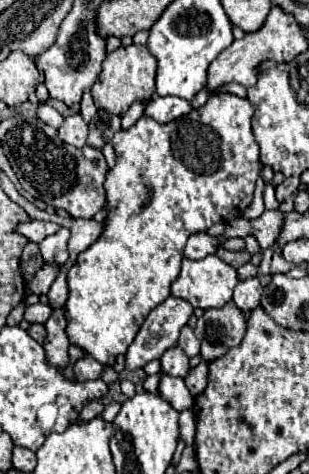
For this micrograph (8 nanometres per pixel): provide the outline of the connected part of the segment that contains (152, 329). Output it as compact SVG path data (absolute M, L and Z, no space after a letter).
M166 298L144 320L140 332L126 352L126 368L142 368L176 346L180 328L190 320L194 308L180 298Z

